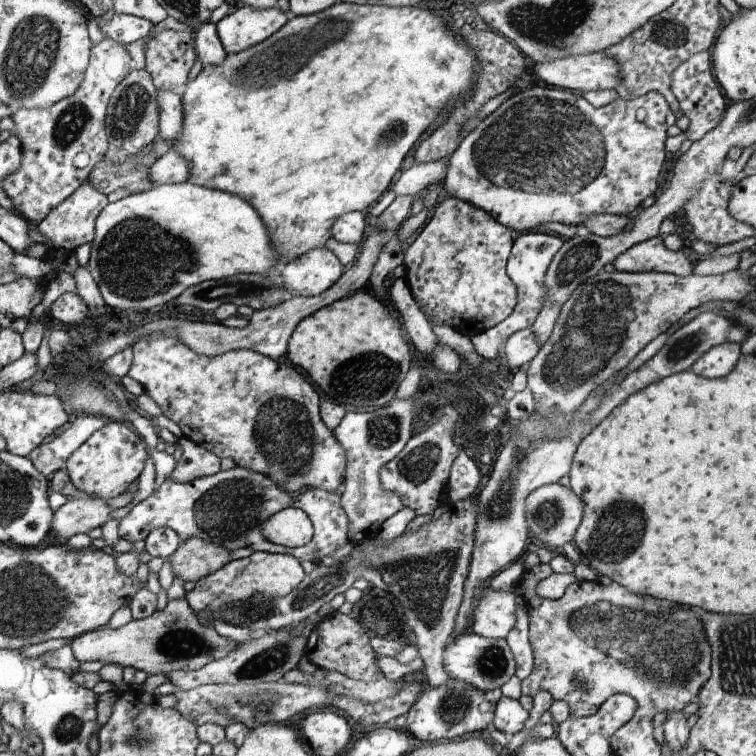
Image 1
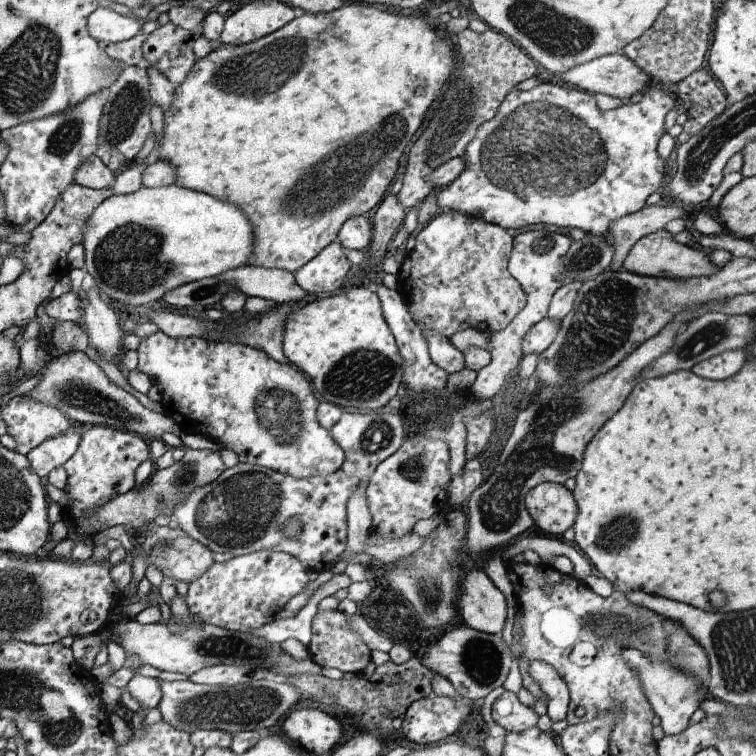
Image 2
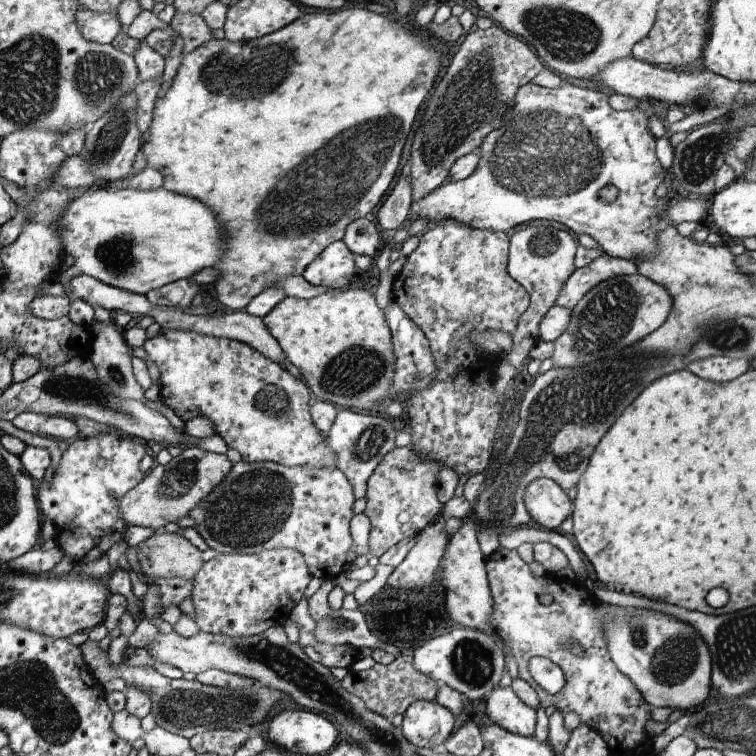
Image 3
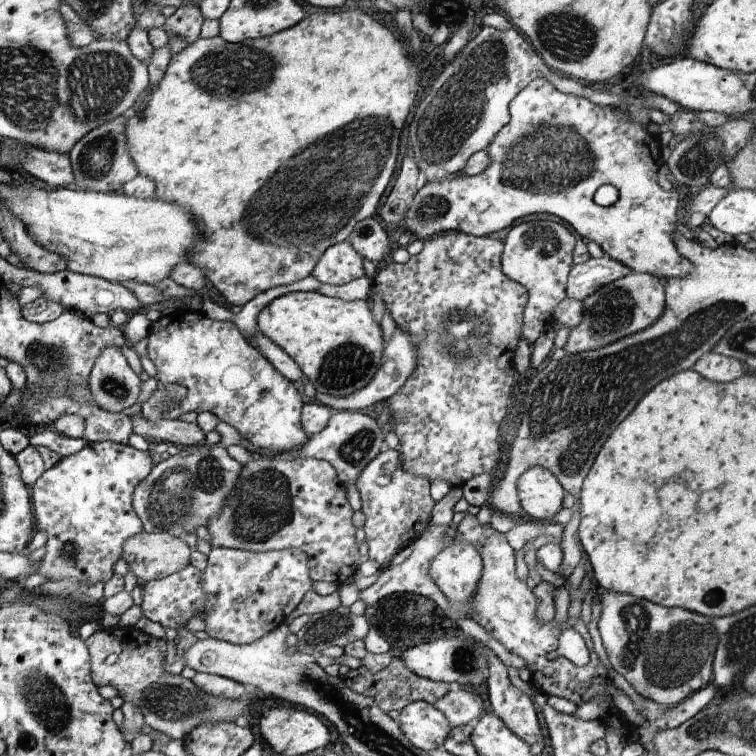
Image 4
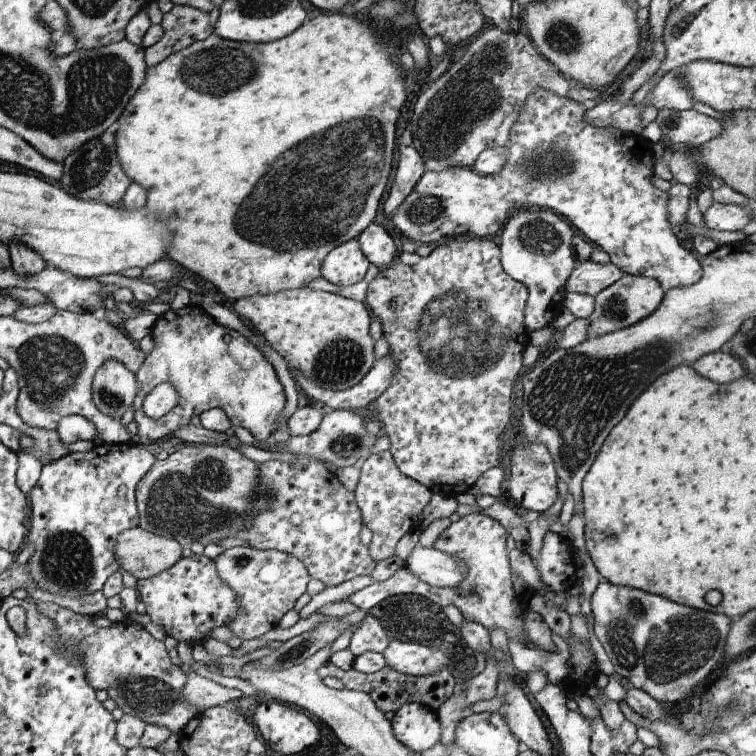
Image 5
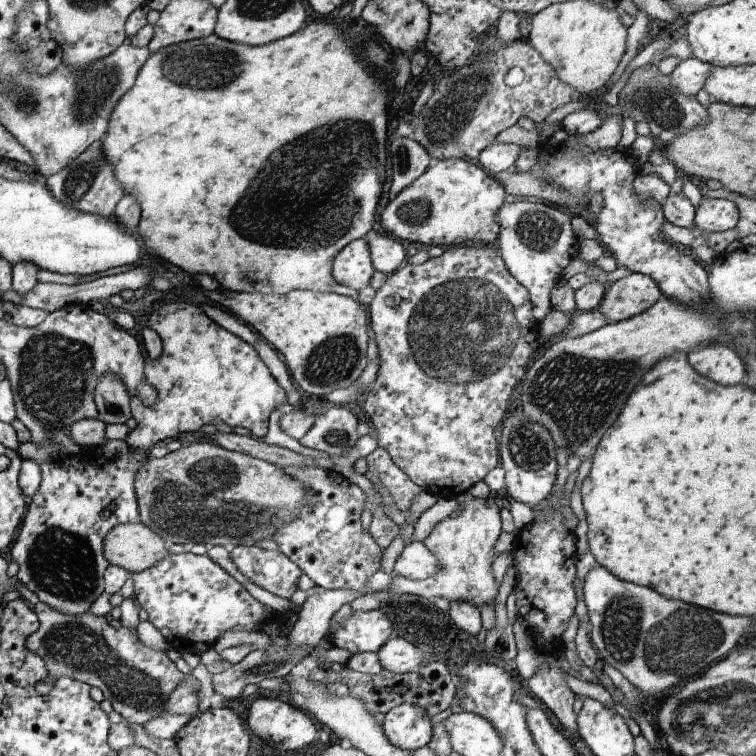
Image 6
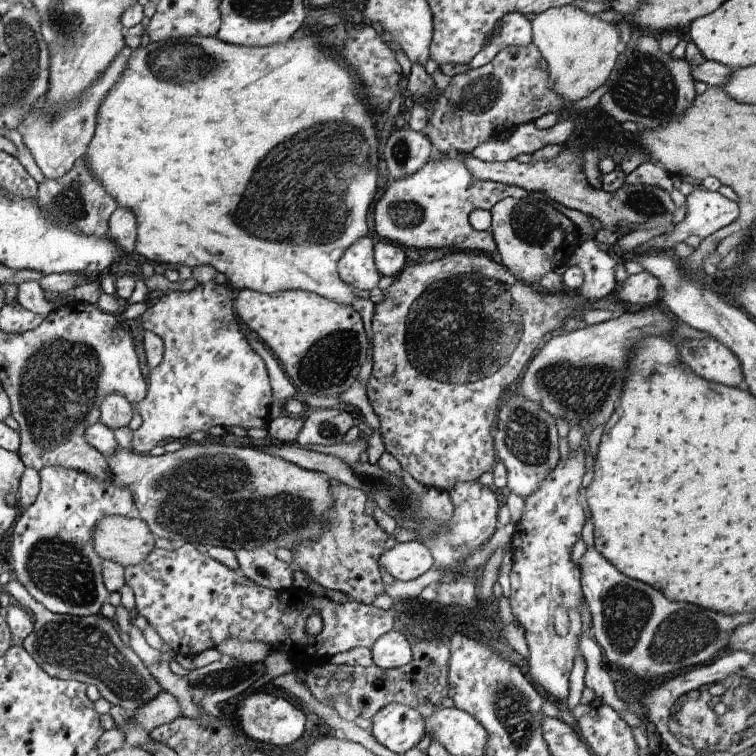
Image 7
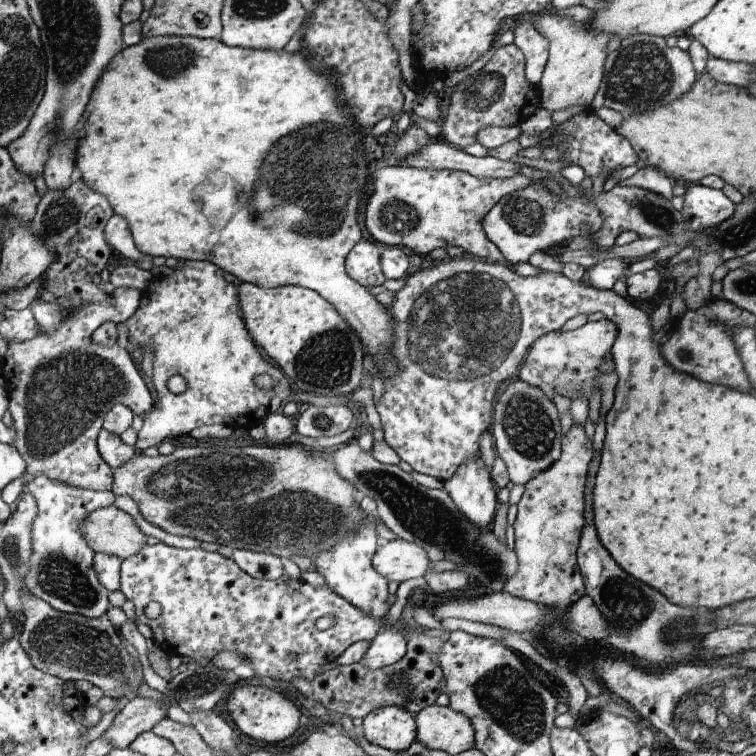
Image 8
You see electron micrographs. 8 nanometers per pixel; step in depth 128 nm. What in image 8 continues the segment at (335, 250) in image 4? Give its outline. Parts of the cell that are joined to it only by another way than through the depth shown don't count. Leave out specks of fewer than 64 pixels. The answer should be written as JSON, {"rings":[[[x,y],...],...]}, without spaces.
{"rings":[[[368,238],[360,240],[354,250],[347,256],[346,267],[348,274],[361,285],[372,288],[382,285],[384,274],[380,270],[380,250],[376,244],[368,242]]]}

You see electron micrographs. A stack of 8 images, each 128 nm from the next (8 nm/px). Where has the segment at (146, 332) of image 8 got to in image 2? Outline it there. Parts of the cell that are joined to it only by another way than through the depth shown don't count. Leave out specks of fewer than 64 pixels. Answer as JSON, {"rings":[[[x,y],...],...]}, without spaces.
{"rings":[[[158,331],[148,338],[141,339],[136,351],[139,356],[138,370],[147,375],[152,374],[153,379],[156,380],[156,385],[162,396],[160,402],[162,403],[163,413],[168,415],[179,425],[192,429],[195,432],[214,437],[219,442],[220,449],[230,448],[234,450],[239,456],[240,463],[252,462],[256,465],[264,465],[278,472],[288,473],[296,478],[328,476],[340,470],[343,466],[346,453],[340,448],[339,444],[336,444],[335,439],[331,436],[330,430],[325,429],[323,425],[319,423],[318,400],[316,400],[316,396],[314,396],[314,392],[312,392],[310,382],[306,380],[306,376],[304,376],[302,372],[294,370],[292,366],[288,366],[288,363],[282,364],[268,353],[242,343],[233,343],[232,341],[208,341],[204,337],[172,338],[162,331]]]}

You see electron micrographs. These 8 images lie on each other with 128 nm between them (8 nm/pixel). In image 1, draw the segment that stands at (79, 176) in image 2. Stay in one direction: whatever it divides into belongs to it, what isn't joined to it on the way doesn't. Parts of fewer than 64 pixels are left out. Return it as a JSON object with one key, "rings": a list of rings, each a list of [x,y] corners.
{"rings":[[[151,149],[138,155],[127,154],[126,161],[117,166],[102,160],[94,165],[87,181],[105,195],[118,188],[128,188],[133,193],[141,193],[154,186],[149,178],[150,168],[155,160]]]}

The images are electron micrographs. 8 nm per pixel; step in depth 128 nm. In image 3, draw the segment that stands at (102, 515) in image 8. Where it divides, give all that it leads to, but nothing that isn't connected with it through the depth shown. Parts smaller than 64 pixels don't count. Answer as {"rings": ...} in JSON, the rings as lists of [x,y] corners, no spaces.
{"rings":[[[154,533],[135,547],[140,577],[147,582],[160,577],[194,578],[203,566],[202,551],[182,535]]]}

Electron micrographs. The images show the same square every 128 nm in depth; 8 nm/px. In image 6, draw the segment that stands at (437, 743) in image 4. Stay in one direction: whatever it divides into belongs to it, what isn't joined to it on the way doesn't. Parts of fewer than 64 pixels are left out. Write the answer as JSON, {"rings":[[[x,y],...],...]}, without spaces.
{"rings":[[[402,703],[385,714],[381,727],[393,745],[412,753],[431,742],[434,728],[430,719],[427,709]]]}

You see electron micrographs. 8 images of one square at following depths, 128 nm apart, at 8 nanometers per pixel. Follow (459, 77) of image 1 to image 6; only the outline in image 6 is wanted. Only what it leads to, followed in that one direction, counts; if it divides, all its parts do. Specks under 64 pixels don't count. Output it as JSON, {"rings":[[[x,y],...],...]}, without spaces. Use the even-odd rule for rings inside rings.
{"rings":[[[339,16],[334,18],[314,21],[294,35],[265,45],[248,46],[233,43],[212,33],[206,38],[175,44],[148,55],[147,62],[140,67],[134,86],[116,103],[115,110],[111,114],[110,126],[101,139],[103,155],[114,168],[116,180],[123,185],[126,194],[135,197],[142,209],[142,218],[135,233],[144,249],[148,248],[154,256],[182,268],[189,274],[214,276],[220,284],[220,289],[230,294],[283,295],[298,289],[333,292],[334,286],[338,284],[333,276],[335,256],[353,240],[365,238],[374,228],[376,222],[374,212],[378,208],[378,200],[384,186],[384,182],[380,180],[386,180],[386,142],[389,142],[386,136],[386,92],[384,92],[386,86],[382,86],[382,82],[376,80],[374,66],[370,65],[373,68],[370,72],[360,58],[354,60],[350,46],[346,46],[341,35],[340,38],[336,36],[336,27],[339,26],[340,18]],[[274,244],[302,246],[302,248],[276,248]]]}

